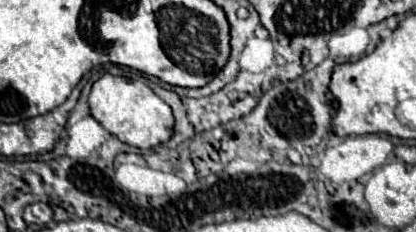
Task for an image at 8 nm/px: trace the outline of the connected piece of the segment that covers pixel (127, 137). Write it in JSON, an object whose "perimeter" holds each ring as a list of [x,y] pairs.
{"perimeter":[[[103,75],[99,81],[93,83],[91,95],[89,95],[89,107],[91,115],[115,137],[119,137],[123,143],[139,149],[153,149],[161,143],[167,143],[173,137],[173,111],[171,107],[159,99],[144,81],[129,81],[125,77],[113,77]]]}

